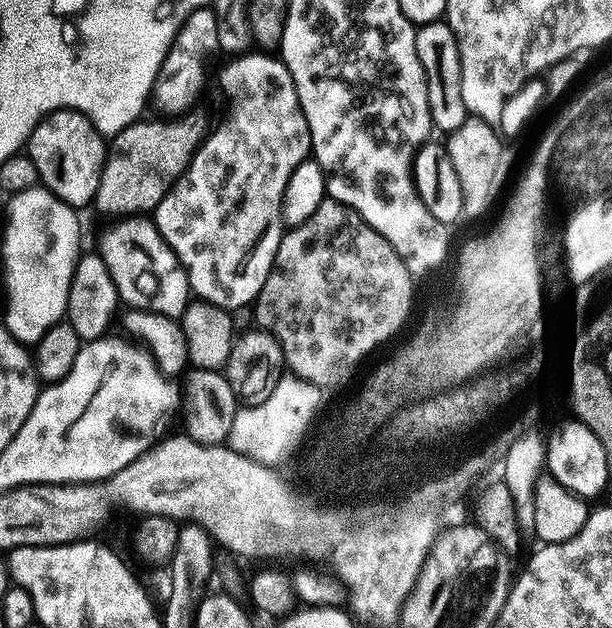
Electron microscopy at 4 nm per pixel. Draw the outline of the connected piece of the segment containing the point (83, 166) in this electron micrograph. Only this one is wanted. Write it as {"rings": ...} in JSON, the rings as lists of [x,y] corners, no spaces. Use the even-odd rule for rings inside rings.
{"rings":[[[52,111],[29,134],[27,153],[39,169],[39,180],[74,209],[94,202],[104,168],[107,143],[97,126],[81,111]]]}

